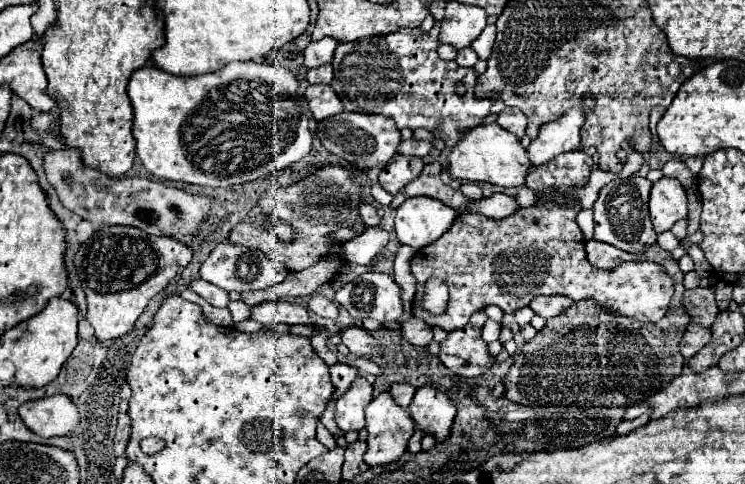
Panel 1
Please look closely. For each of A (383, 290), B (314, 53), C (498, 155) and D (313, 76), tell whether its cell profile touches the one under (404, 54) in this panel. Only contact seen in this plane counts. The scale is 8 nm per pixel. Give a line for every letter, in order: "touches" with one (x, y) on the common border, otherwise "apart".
A: apart
B: touches (333, 52)
C: touches (461, 131)
D: touches (332, 72)

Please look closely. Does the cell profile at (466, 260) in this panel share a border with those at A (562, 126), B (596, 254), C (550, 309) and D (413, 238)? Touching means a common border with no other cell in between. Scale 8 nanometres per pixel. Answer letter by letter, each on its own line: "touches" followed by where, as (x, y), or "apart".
A: touches (555, 156)
B: touches (603, 268)
C: touches (551, 295)
D: touches (441, 235)

